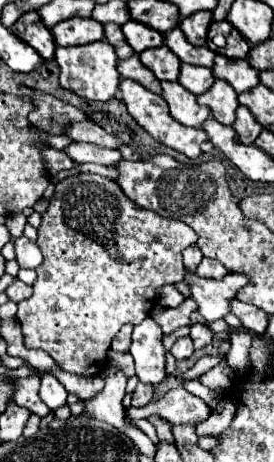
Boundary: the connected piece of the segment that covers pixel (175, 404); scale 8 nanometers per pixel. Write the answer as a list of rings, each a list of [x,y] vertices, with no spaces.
[[[184,387],[170,389],[160,401],[150,402],[142,408],[126,408],[126,411],[135,420],[147,419],[151,415],[157,414],[172,425],[178,425],[178,423],[194,425],[194,423],[206,421],[210,417],[210,407],[202,399],[190,395]]]

